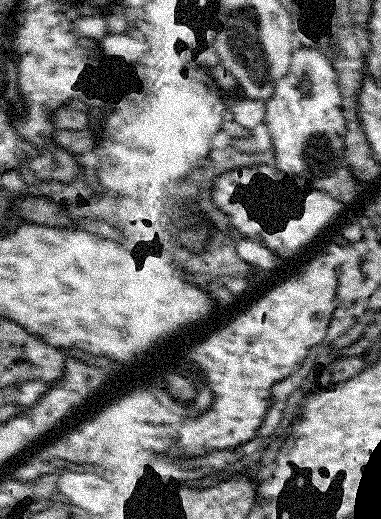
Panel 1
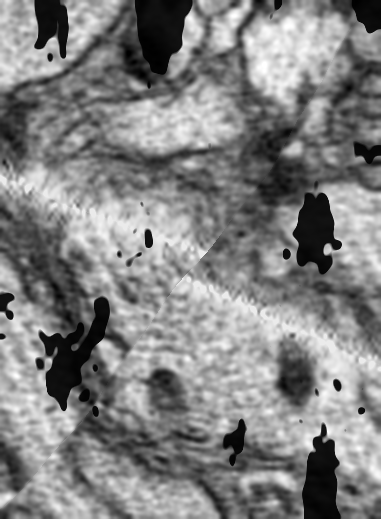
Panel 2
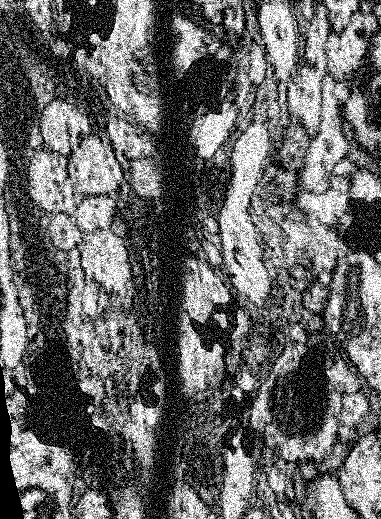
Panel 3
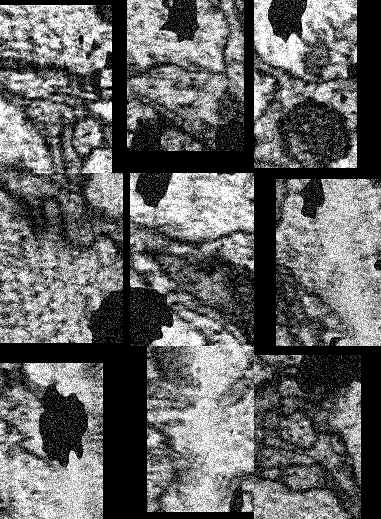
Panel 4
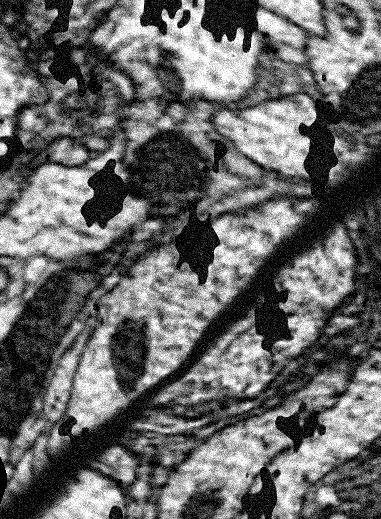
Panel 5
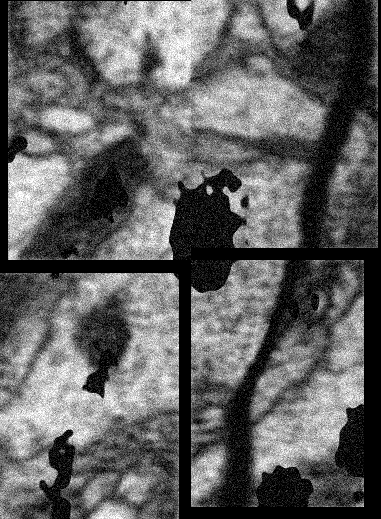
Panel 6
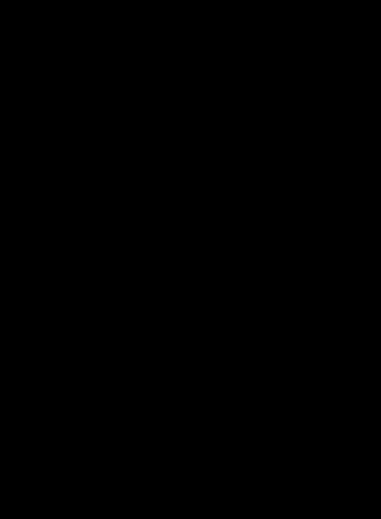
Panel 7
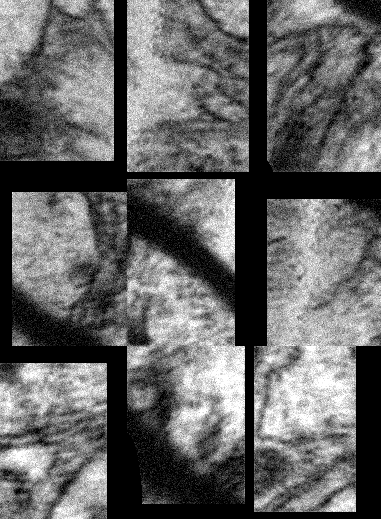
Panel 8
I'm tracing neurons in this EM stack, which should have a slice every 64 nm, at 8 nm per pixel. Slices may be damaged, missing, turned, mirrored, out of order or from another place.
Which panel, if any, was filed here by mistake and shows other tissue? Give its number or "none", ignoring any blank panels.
3

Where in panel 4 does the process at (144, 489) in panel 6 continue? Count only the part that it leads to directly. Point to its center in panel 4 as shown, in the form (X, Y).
(82, 140)

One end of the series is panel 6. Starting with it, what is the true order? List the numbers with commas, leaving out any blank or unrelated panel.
6, 5, 4, 2, 8, 1

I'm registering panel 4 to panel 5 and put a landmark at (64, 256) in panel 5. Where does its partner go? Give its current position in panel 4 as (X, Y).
(213, 231)

